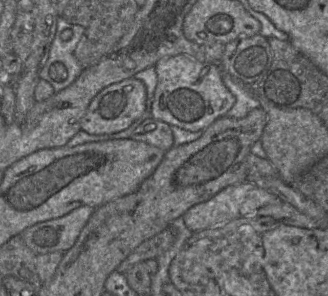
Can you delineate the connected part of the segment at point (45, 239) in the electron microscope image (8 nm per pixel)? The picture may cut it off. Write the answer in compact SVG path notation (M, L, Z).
M88 205L80 206L63 217L35 224L20 236L36 255L67 252L76 243L95 209Z

